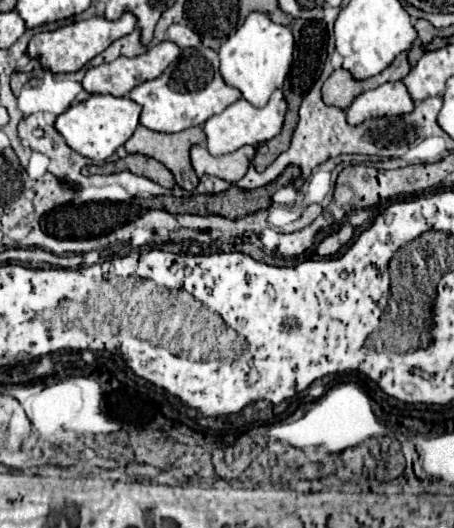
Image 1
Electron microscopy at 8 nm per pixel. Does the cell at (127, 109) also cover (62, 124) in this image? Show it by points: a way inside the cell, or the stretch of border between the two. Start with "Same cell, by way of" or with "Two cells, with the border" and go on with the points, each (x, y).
Same cell, by way of (127, 108), (119, 105), (84, 125)

